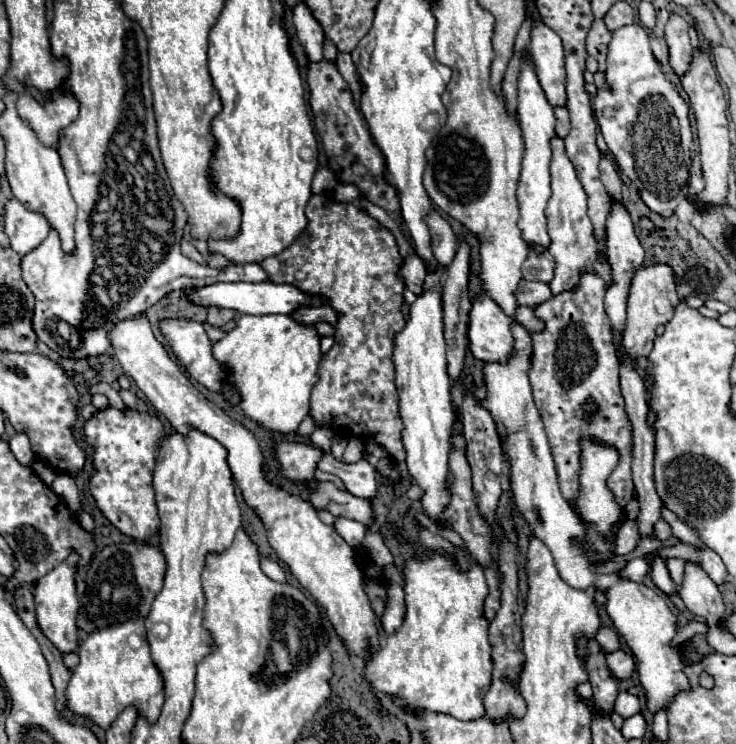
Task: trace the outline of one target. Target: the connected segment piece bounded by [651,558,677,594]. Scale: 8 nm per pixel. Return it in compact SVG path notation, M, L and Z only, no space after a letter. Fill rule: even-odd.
M659 558L651 564L651 578L653 578L655 586L661 588L665 594L673 594L677 590L675 584L673 584L673 580L669 580L669 572L665 568L665 562L659 560Z

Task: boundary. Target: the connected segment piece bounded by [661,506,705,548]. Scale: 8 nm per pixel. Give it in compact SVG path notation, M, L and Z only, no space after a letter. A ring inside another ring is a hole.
M661 506L661 518L671 526L671 532L675 538L679 538L683 544L689 544L693 548L705 548L701 536L695 528L691 528L687 522L683 522L675 512L671 512L667 506Z

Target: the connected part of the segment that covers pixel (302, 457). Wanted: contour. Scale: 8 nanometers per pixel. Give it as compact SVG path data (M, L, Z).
M279 440L275 442L275 452L283 468L283 476L303 484L307 478L313 478L313 470L317 468L317 460L321 456L321 450L315 446Z

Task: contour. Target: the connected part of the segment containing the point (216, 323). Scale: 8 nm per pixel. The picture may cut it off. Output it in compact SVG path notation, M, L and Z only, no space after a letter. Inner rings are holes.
M209 308L209 310L207 310L207 322L209 322L213 328L225 326L231 318L235 318L235 312L229 312L229 310L223 310L223 308Z

